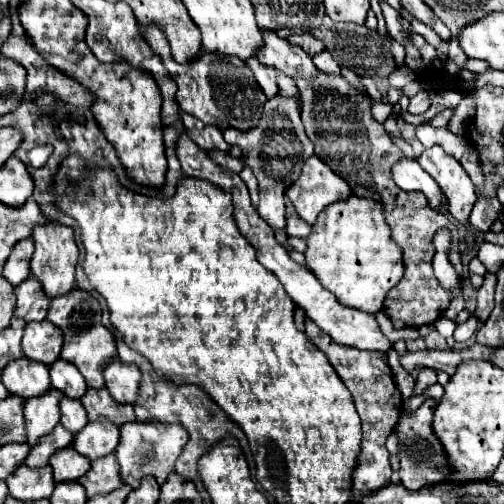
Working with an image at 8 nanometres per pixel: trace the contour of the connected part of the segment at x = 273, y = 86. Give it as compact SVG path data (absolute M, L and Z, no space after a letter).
M250 58L246 64L252 68L252 72L254 72L254 76L256 76L256 82L258 82L258 86L266 92L266 96L268 96L268 98L276 96L276 94L278 94L276 72L274 72L272 68L260 64L256 58Z

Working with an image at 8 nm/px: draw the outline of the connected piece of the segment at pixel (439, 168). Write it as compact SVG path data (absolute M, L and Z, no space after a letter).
M440 146L424 150L420 156L420 166L436 180L444 194L444 208L460 222L468 224L468 216L476 202L474 184L462 164L448 156Z

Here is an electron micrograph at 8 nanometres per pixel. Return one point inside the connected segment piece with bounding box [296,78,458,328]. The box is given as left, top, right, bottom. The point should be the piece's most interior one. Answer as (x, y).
(348, 139)

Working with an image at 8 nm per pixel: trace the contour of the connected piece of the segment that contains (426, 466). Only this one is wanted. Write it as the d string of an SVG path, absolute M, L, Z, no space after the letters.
M428 398L416 412L402 414L402 420L396 426L396 432L400 434L400 478L402 486L408 490L420 490L432 484L440 484L444 478L450 476L450 468L446 466L446 456L442 450L440 440L432 432L432 412L434 412L436 400Z

